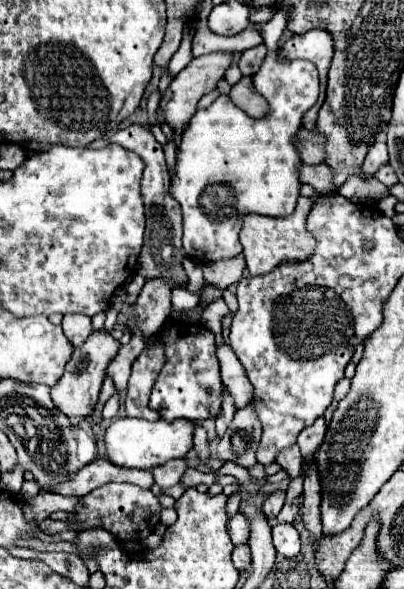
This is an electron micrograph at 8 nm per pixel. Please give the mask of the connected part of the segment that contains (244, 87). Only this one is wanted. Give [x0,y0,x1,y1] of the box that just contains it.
[230,76,268,118]

